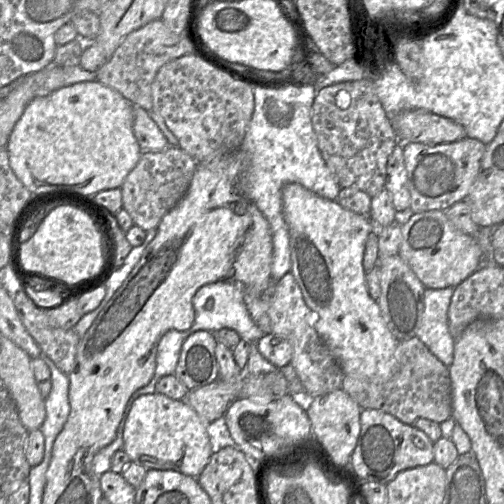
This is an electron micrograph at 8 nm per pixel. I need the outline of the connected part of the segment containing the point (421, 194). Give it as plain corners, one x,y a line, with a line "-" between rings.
469,137
441,144
413,142
403,145
410,210
414,214
430,210
445,211
453,204
464,200
478,175
485,150
484,143

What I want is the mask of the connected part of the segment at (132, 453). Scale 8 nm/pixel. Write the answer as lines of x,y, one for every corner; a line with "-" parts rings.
145,394
132,404
123,434
123,450
131,462
146,470
176,471
192,478
198,478
212,456
212,445
207,433
207,424
184,400
174,400
162,394

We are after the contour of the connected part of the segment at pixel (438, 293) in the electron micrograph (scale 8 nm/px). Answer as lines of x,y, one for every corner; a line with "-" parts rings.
452,287
425,290
422,320
415,336
447,368
454,358
455,339
448,328
448,309
453,292

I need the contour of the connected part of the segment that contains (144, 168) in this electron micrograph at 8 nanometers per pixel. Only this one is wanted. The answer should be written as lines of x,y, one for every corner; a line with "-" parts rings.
168,147
159,152
142,152
137,165
120,188
122,207
134,225
145,232
156,229
163,216
172,210
188,191
196,167
197,161
179,147

